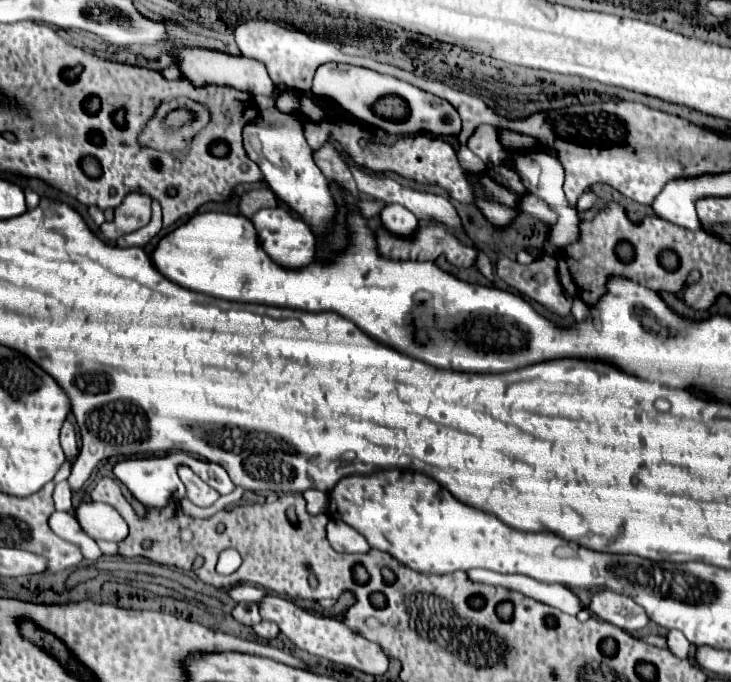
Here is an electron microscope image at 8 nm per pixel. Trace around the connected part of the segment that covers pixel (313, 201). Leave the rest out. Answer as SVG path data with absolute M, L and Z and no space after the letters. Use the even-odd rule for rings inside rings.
M266 108L244 126L244 150L252 162L258 164L264 180L274 194L296 210L314 234L322 236L336 212L328 180L312 160L312 148L304 136L304 118L298 114L286 114L278 108Z

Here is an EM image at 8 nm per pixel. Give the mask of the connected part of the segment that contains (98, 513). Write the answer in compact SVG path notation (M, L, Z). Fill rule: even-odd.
M82 504L76 510L76 518L94 540L122 542L128 536L126 520L108 504Z

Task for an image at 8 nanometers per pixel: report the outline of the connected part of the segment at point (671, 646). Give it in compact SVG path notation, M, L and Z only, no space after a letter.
M670 630L670 632L668 632L668 650L670 650L676 658L688 660L690 644L688 644L686 636L682 636L682 634L680 634L680 632L676 632L676 630Z

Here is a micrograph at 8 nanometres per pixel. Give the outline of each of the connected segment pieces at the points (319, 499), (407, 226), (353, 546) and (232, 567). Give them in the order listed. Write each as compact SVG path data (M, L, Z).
M308 490L308 492L304 492L304 500L308 504L308 512L310 514L324 512L329 504L328 494L326 492L320 492L320 490Z
M388 204L380 212L380 220L384 228L394 232L396 236L412 236L418 228L418 218L400 204Z
M332 520L328 524L328 540L332 546L336 546L336 552L346 552L346 554L356 554L356 552L368 552L370 546L358 530L348 526L342 520Z
M228 548L228 550L224 550L224 552L220 554L216 572L218 572L218 574L232 574L232 572L236 572L236 570L240 568L240 564L242 564L240 554L238 554L236 550L230 550L230 548Z

